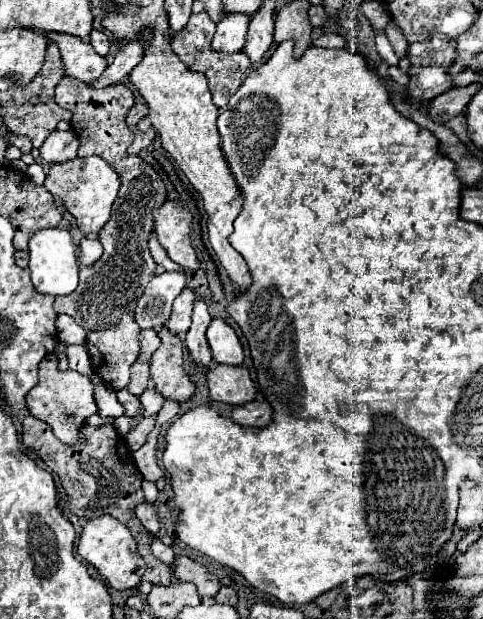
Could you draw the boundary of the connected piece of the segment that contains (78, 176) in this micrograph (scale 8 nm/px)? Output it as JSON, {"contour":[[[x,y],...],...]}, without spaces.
{"contour":[[[87,156],[87,158],[75,158],[69,162],[53,164],[51,170],[47,172],[43,186],[53,196],[59,196],[63,200],[67,212],[73,214],[79,230],[85,232],[87,236],[95,238],[99,234],[101,226],[109,220],[109,210],[111,210],[111,204],[119,190],[119,178],[117,178],[115,170],[107,162],[103,162],[103,158]]]}

